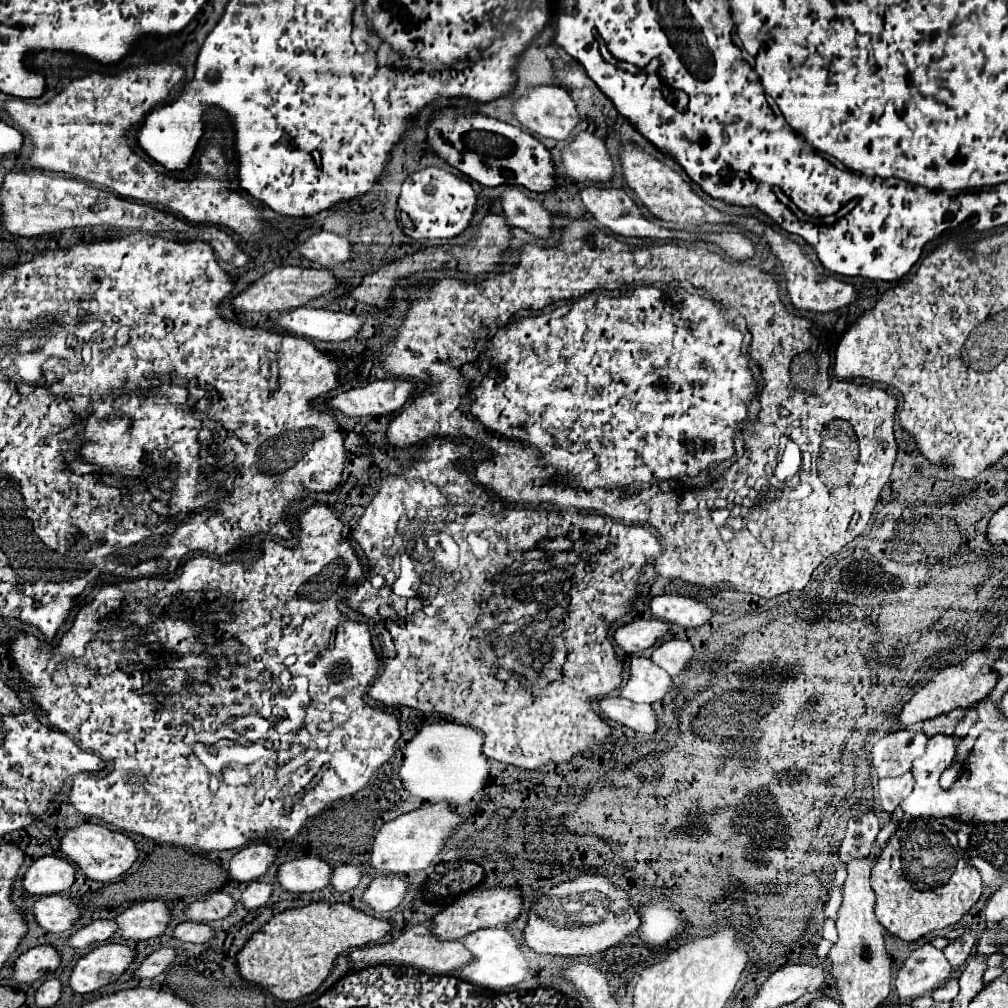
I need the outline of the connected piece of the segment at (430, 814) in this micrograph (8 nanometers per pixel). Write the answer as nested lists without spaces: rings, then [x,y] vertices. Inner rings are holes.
[[[445,802],[425,804],[413,812],[401,814],[395,820],[385,822],[375,834],[369,864],[375,870],[387,872],[387,874],[411,874],[411,872],[425,870],[431,864],[431,860],[441,852],[445,840],[449,838],[451,830],[459,822],[461,818],[455,812],[451,812]]]

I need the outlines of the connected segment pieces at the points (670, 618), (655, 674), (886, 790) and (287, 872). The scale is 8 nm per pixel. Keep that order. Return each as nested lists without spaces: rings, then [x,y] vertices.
[[[665,594],[665,596],[655,596],[649,604],[651,614],[657,620],[663,622],[671,622],[683,628],[693,628],[693,626],[701,626],[709,620],[711,610],[687,596],[677,596],[677,594]]]
[[[631,658],[629,680],[621,688],[621,696],[631,702],[653,704],[661,700],[671,686],[671,676],[655,666],[649,658]]]
[[[907,772],[907,776],[901,776],[899,780],[879,780],[879,802],[885,812],[893,812],[903,798],[909,796],[913,790],[913,776]]]
[[[299,858],[277,868],[277,882],[289,892],[315,892],[329,886],[331,866],[321,858]]]

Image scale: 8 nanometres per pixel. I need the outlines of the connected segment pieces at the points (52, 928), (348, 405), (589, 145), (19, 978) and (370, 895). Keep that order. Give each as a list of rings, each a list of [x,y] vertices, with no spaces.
[[[53,894],[53,896],[41,896],[33,904],[33,916],[37,924],[47,932],[65,932],[79,918],[79,910],[67,898]]]
[[[375,380],[361,388],[341,392],[327,400],[329,410],[339,410],[345,416],[382,416],[398,411],[413,392],[409,380]]]
[[[579,132],[563,150],[561,162],[569,178],[577,182],[607,182],[613,176],[613,162],[601,138]]]
[[[37,946],[37,948],[23,952],[15,960],[15,964],[11,968],[11,976],[19,984],[29,984],[29,982],[35,982],[43,974],[53,972],[57,968],[59,968],[57,950],[53,946]]]
[[[377,876],[363,892],[363,904],[381,914],[397,908],[407,892],[407,884],[399,876]]]

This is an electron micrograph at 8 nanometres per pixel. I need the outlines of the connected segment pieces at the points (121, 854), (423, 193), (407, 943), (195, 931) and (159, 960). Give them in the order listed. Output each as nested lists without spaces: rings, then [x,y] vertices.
[[[89,822],[67,830],[65,836],[61,836],[61,840],[59,840],[59,848],[73,864],[79,866],[79,870],[87,878],[99,880],[99,882],[119,878],[137,860],[137,848],[131,838],[127,838],[125,834],[121,834],[117,830],[109,830],[101,824],[89,824]]]
[[[423,168],[409,174],[409,178],[403,182],[397,200],[397,222],[401,230],[415,240],[453,238],[467,228],[475,210],[475,200],[475,192],[471,184],[465,182],[465,178],[459,178],[441,168]]]
[[[413,926],[409,930],[403,930],[397,938],[385,942],[385,944],[375,944],[367,948],[355,948],[349,952],[349,962],[353,964],[405,964],[413,966],[417,970],[431,970],[437,974],[455,970],[471,960],[471,952],[463,946],[461,940],[451,940],[451,942],[441,942],[437,940],[427,926]]]
[[[179,922],[173,928],[173,938],[183,940],[183,942],[207,942],[213,936],[213,930],[207,924],[199,924],[199,922]]]
[[[161,946],[155,952],[151,952],[133,974],[135,974],[135,978],[155,978],[171,966],[173,958],[175,958],[175,950]]]

